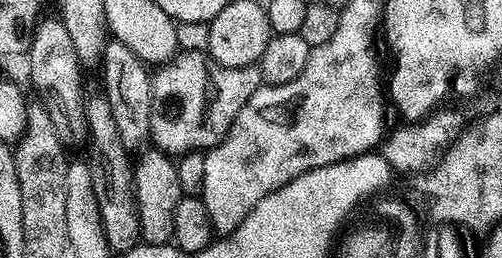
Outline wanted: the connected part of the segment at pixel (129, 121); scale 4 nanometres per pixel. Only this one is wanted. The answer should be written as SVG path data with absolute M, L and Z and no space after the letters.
M108 41L101 64L103 71L102 90L113 109L113 121L117 124L117 134L121 145L129 153L139 153L151 143L151 76L148 64L134 55L128 45Z

